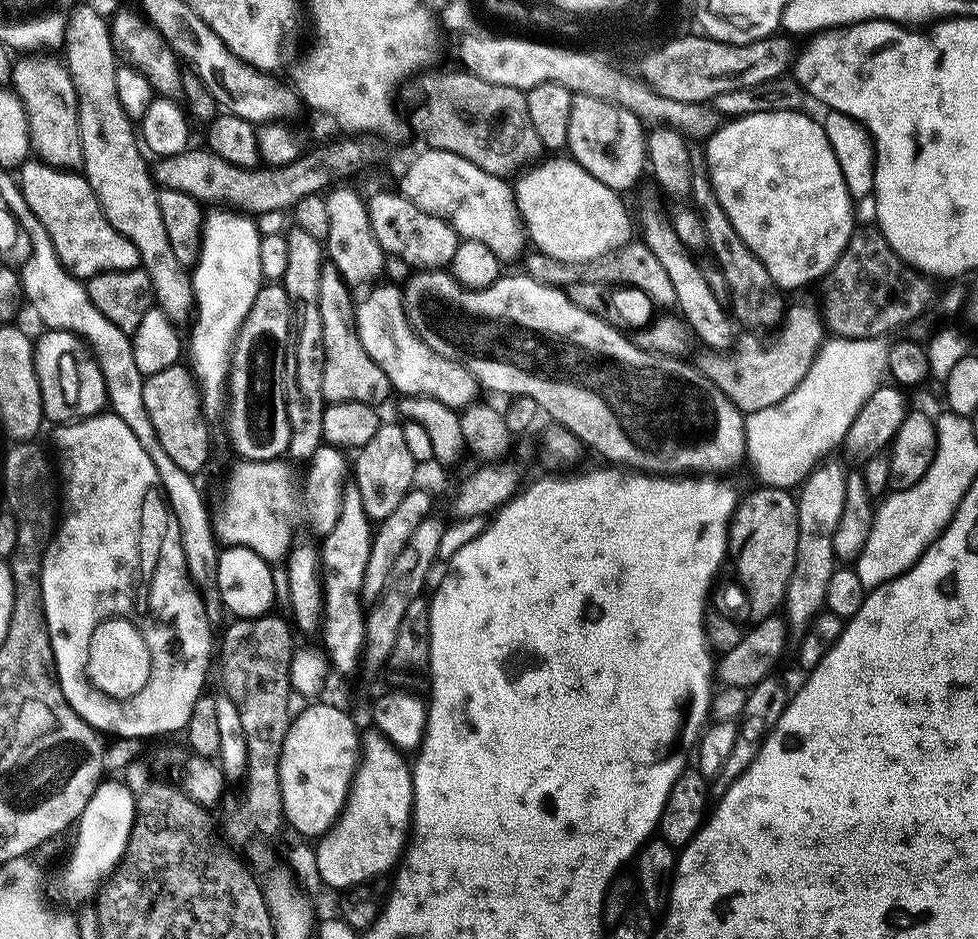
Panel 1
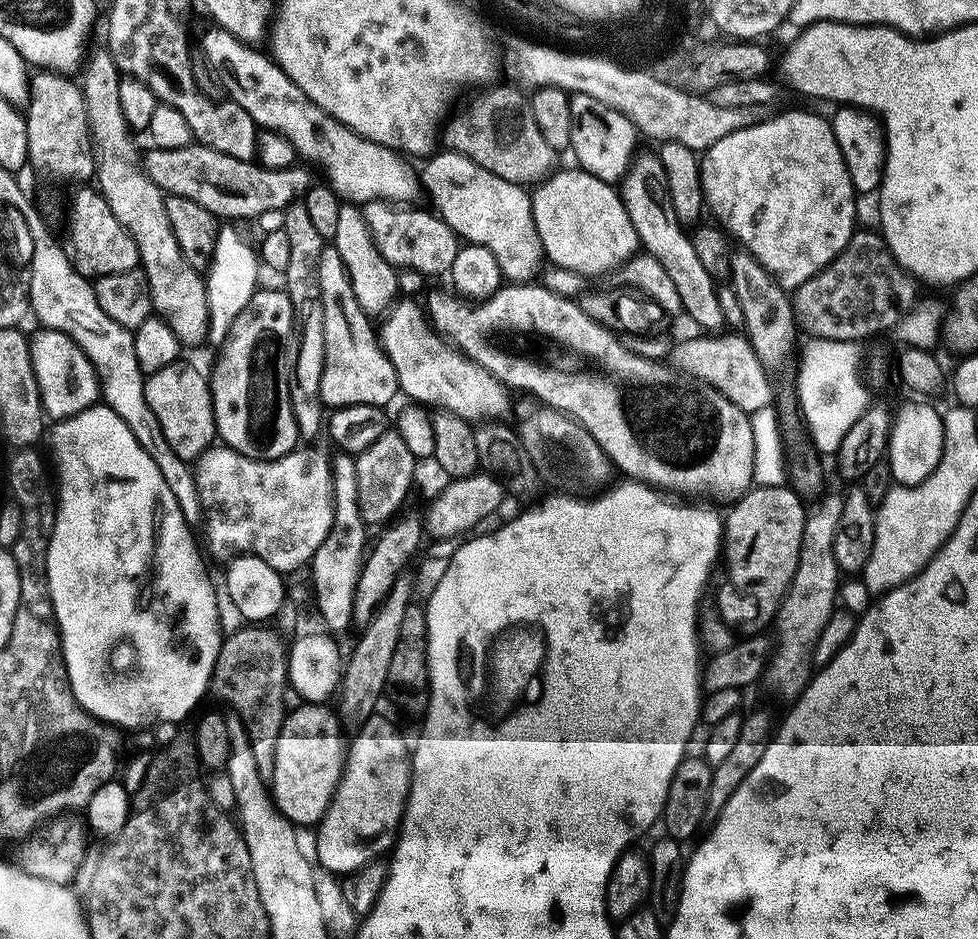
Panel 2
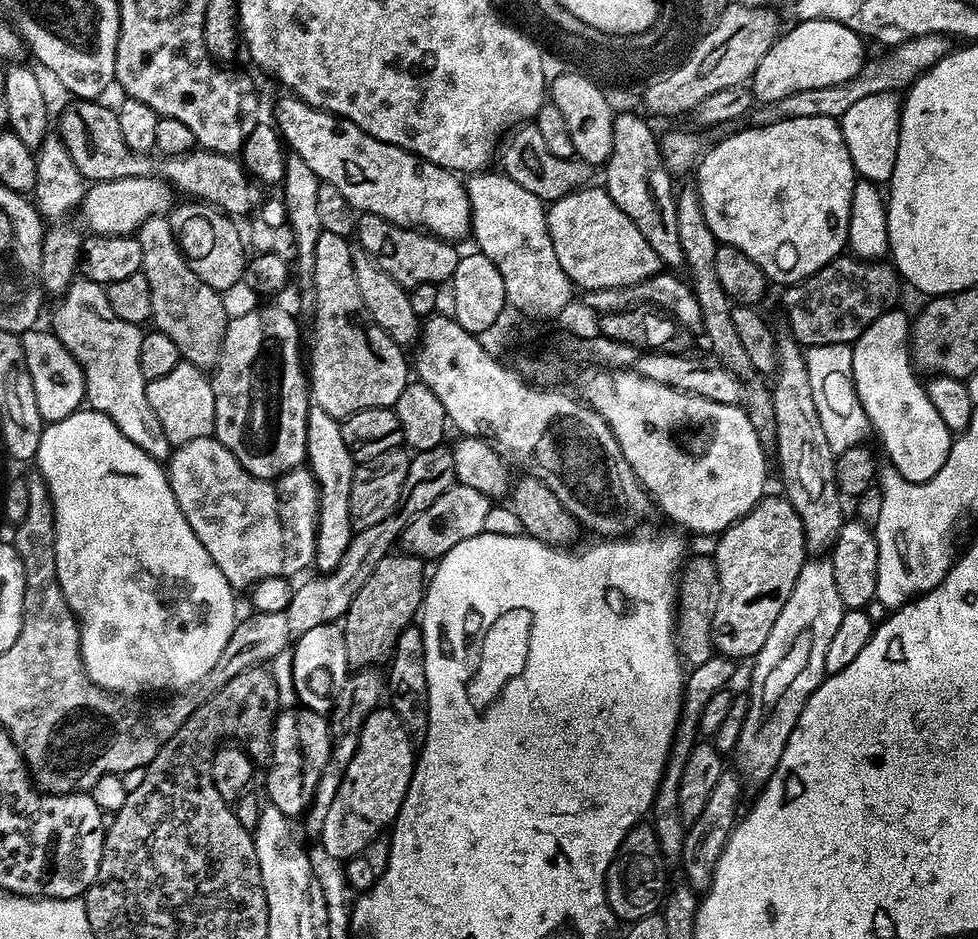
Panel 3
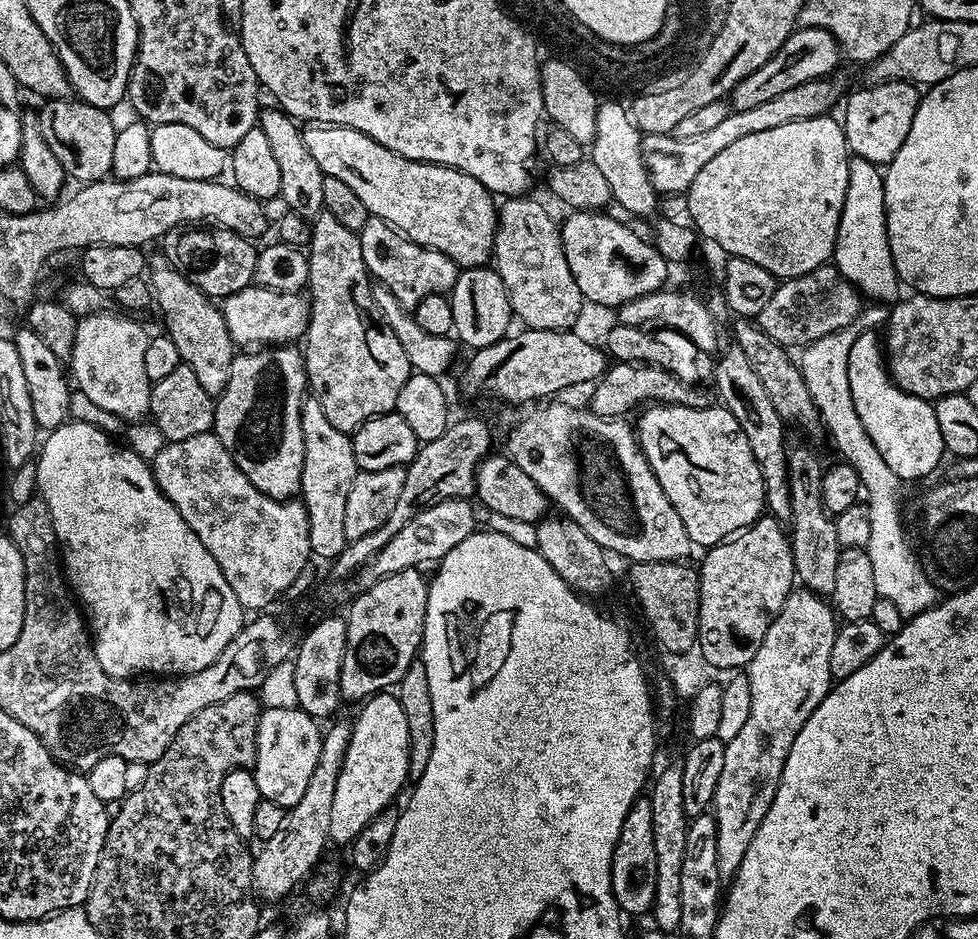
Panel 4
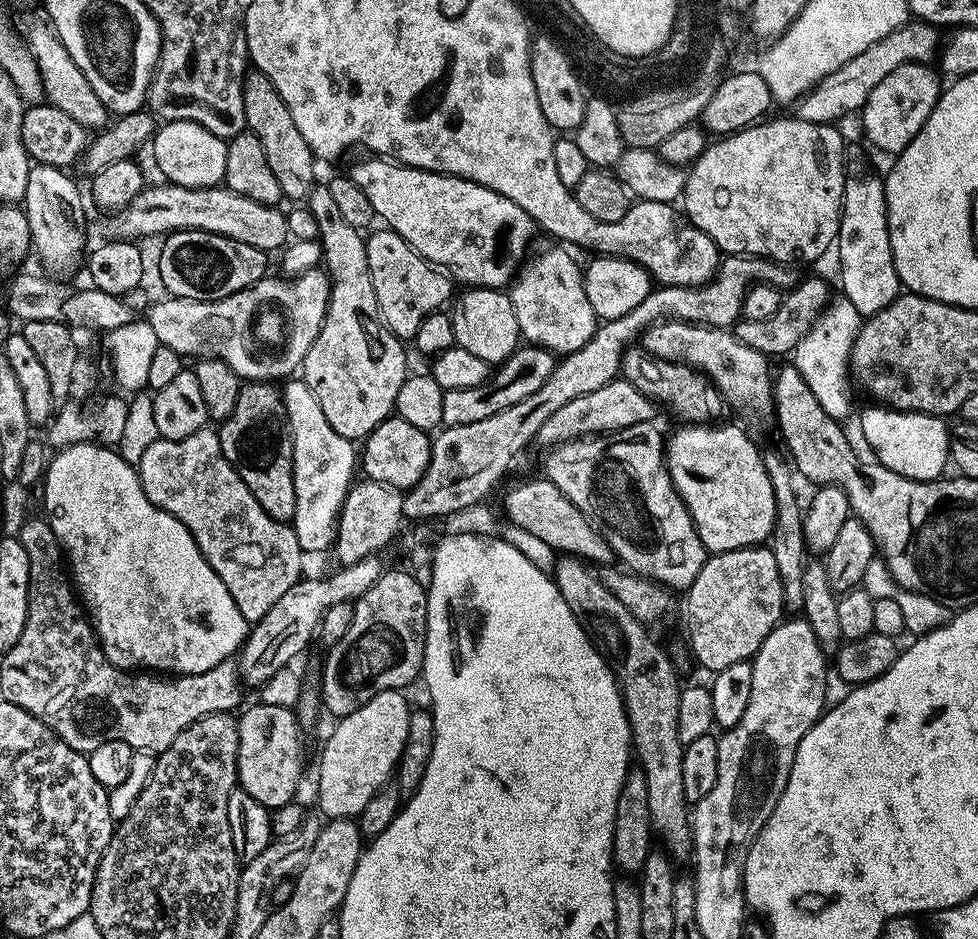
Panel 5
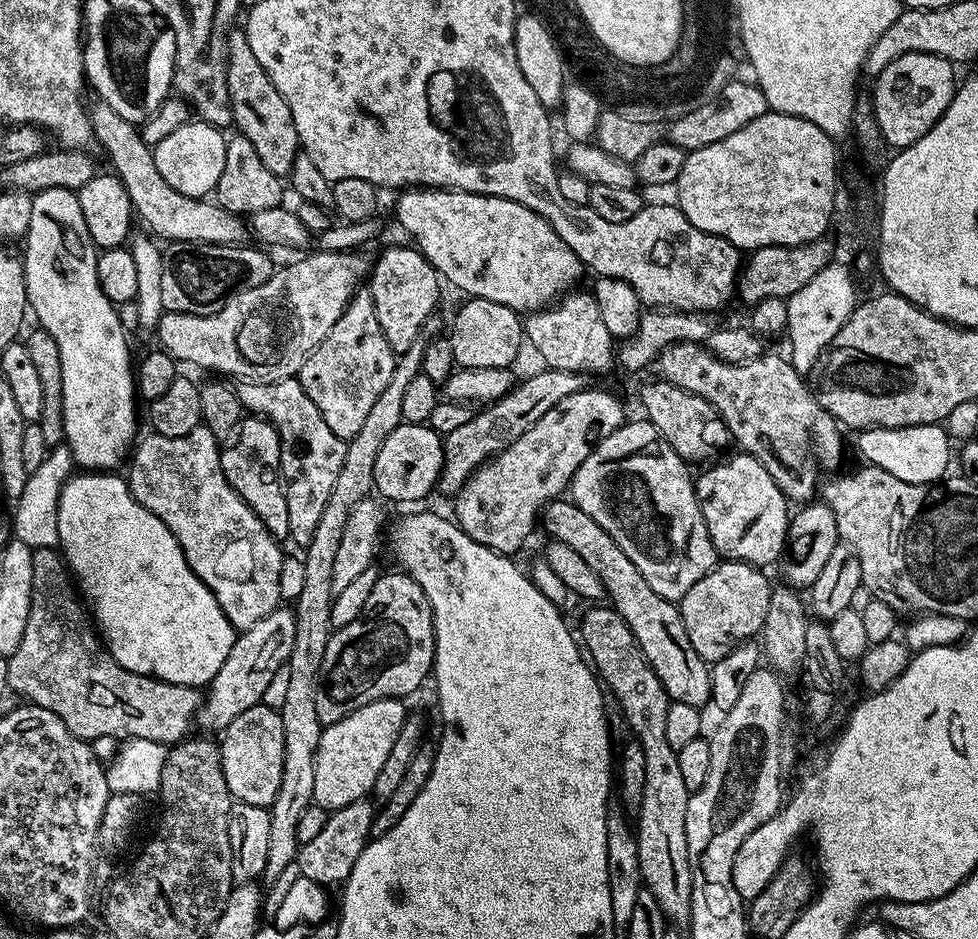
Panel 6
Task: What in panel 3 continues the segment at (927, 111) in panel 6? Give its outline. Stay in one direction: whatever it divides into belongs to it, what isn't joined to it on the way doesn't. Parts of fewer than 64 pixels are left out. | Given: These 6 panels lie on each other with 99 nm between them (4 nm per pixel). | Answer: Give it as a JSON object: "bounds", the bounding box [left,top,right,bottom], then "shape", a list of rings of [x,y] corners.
{"bounds":[838,92,902,186],"shape":[[[879,92],[870,94],[870,98],[862,98],[859,102],[854,102],[846,110],[846,114],[841,116],[838,123],[842,130],[842,138],[846,142],[846,150],[850,154],[850,162],[854,166],[857,177],[862,180],[872,181],[877,186],[887,185],[892,179],[894,162],[896,161],[896,151],[900,145],[900,109],[902,107],[899,99],[890,92]]]}

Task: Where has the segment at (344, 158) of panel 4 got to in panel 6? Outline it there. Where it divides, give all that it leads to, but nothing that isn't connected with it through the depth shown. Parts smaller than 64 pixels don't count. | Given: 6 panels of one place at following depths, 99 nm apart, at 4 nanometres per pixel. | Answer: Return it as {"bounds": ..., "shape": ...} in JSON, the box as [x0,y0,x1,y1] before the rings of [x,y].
{"bounds":[397,188,586,314],"shape":[[[409,188],[399,196],[397,222],[416,239],[413,240],[415,247],[435,266],[441,277],[461,288],[465,297],[498,302],[518,314],[535,314],[575,289],[580,275],[585,275],[586,269],[578,254],[554,234],[539,214],[518,202],[477,192],[457,192],[451,188]]]}

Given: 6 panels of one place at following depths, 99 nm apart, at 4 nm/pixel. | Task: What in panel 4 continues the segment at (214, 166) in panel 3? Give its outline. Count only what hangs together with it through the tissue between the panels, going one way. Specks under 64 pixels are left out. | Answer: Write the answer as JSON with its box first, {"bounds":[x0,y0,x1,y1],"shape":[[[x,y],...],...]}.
{"bounds":[38,98,118,182],"shape":[[[52,98],[38,108],[40,118],[40,129],[42,138],[46,140],[46,146],[50,146],[54,158],[62,162],[65,173],[72,176],[78,182],[89,182],[103,180],[111,173],[114,162],[114,138],[118,131],[118,124],[111,120],[109,113],[103,108],[95,108],[79,98]]]}

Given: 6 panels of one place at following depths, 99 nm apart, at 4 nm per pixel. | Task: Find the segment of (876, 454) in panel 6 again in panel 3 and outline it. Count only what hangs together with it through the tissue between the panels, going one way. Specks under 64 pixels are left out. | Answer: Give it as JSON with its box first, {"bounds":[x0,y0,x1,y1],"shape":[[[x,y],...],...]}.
{"bounds":[851,306,954,484],"shape":[[[893,306],[878,318],[874,318],[874,322],[870,322],[870,326],[866,326],[866,330],[862,330],[855,344],[851,345],[852,381],[862,410],[868,415],[871,431],[876,431],[884,443],[884,452],[888,455],[887,463],[895,468],[896,473],[902,478],[921,484],[934,478],[934,474],[942,470],[950,454],[954,434],[946,426],[946,422],[942,422],[938,410],[934,410],[930,398],[924,392],[924,384],[919,380],[921,377],[912,362],[909,340],[910,316],[907,316],[900,306]]]}

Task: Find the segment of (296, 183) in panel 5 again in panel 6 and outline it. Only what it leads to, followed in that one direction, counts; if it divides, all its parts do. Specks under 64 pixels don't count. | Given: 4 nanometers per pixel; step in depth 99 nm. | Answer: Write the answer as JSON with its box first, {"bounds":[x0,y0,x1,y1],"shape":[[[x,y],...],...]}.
{"bounds":[228,30,301,178],"shape":[[[242,30],[233,31],[230,36],[228,89],[235,131],[250,138],[250,146],[254,146],[254,151],[258,154],[258,158],[262,158],[262,163],[270,169],[270,174],[281,178],[291,177],[294,158],[296,153],[301,151],[298,130],[294,130],[294,114],[290,114],[286,98],[278,94],[278,86],[270,82],[270,74],[262,70],[262,62],[254,58],[254,50],[250,50],[250,42]]]}

